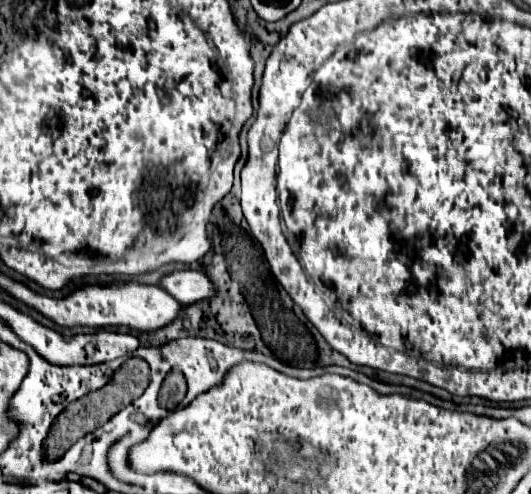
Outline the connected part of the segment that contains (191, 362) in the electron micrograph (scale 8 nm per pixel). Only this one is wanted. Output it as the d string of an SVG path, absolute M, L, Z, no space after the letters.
M180 338L180 340L172 342L172 344L176 344L178 362L176 362L176 364L168 364L168 372L172 372L176 366L180 366L180 372L184 374L186 384L188 384L188 392L186 392L186 402L188 402L188 404L190 404L196 396L208 392L210 388L220 386L222 380L224 380L224 376L226 376L226 372L228 372L232 366L236 366L236 364L240 364L240 362L244 362L244 360L248 360L248 362L258 362L258 364L266 364L266 366L270 366L270 368L282 372L282 374L286 374L286 376L300 378L300 380L308 380L308 378L314 378L314 374L326 374L326 372L328 372L328 370L324 370L324 368L298 370L298 368L292 368L292 366L284 364L276 359L274 355L264 356L264 354L260 354L260 352L244 352L244 350L238 350L238 348L230 348L230 346L226 346L226 344L220 344L220 342L216 342L216 340Z

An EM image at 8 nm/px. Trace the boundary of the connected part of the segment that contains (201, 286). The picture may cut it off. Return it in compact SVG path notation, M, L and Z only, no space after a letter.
M178 270L162 278L162 288L176 296L184 306L198 304L216 296L212 280L198 270Z

